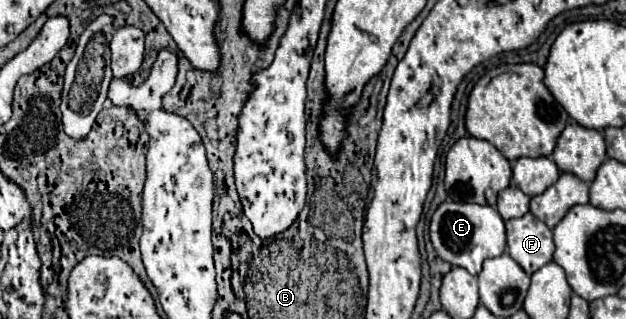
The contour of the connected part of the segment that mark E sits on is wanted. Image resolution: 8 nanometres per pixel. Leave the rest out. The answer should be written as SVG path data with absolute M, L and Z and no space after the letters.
M445 201L439 205L439 209L433 213L431 225L431 241L435 247L435 253L455 265L467 269L471 275L477 275L481 271L481 265L485 259L499 257L505 251L507 239L505 239L505 225L501 215L489 207L489 205L471 205L471 203L453 203Z

